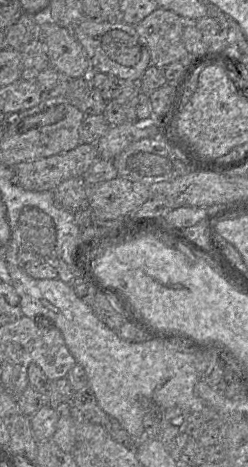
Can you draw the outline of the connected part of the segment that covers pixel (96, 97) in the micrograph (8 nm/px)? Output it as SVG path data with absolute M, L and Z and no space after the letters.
M90 77L70 79L65 97L85 115L102 115L107 101L96 89Z

